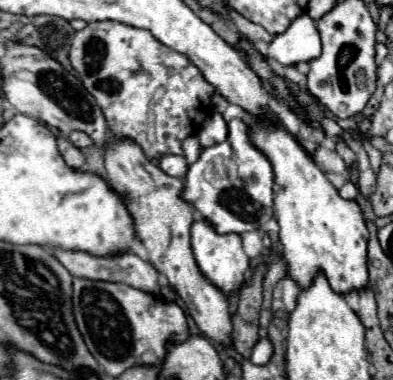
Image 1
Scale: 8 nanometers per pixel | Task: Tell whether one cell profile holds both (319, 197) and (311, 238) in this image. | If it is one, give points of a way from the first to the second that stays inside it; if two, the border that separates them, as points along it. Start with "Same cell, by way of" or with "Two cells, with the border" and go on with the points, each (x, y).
Same cell, by way of (319, 228)

